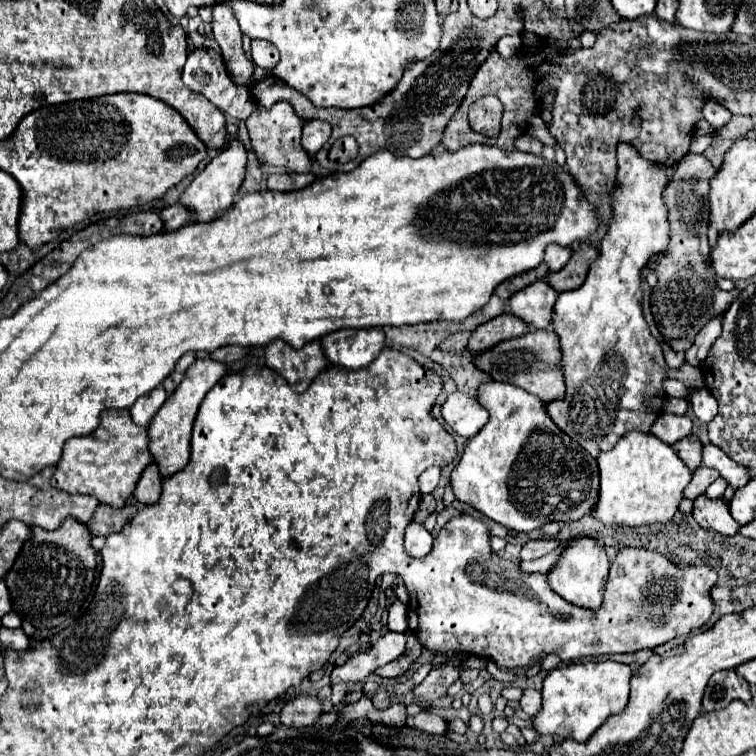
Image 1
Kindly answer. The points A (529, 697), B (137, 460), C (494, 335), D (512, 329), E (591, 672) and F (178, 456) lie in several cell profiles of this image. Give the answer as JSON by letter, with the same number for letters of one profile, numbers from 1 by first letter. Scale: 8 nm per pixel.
{"A":1,"B":2,"C":3,"D":3,"E":4,"F":5}

